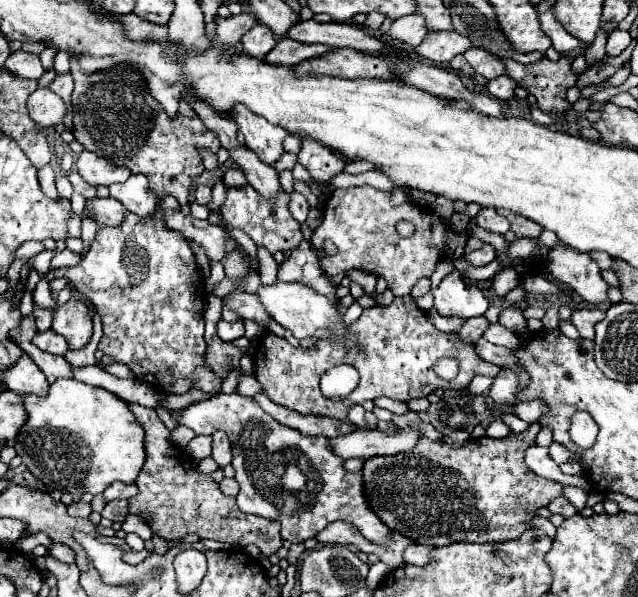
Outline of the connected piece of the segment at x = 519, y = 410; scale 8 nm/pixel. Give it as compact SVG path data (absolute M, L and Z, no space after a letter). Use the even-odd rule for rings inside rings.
M540 399L521 402L515 406L515 414L528 424L537 422L546 412L547 405Z

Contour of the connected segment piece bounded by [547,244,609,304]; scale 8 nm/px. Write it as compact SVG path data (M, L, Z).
M559 244L549 252L547 270L555 280L569 284L585 302L601 304L607 300L607 282L589 254L581 254L569 246Z

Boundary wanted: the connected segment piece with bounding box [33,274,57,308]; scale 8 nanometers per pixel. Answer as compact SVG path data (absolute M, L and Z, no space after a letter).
M41 274L41 280L35 288L35 294L33 294L35 302L41 306L41 308L53 308L53 304L57 304L53 298L51 298L51 292L49 292L49 280Z

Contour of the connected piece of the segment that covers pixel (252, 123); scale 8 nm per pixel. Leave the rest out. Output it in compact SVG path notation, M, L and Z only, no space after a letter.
M243 104L231 112L235 124L245 134L245 146L253 150L261 162L273 166L283 154L283 140L287 132L279 126L269 124L265 118L249 112Z

